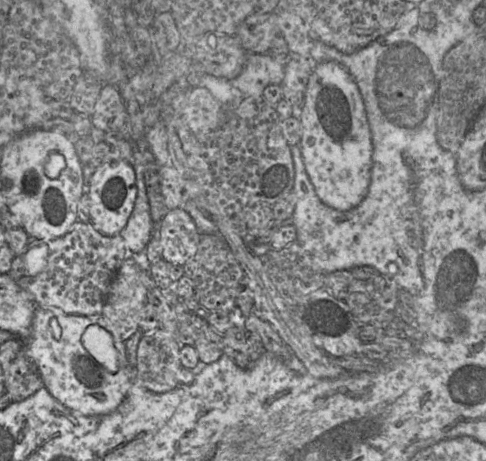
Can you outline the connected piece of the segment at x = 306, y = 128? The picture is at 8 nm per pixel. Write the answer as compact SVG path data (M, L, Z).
M323 62L314 67L299 109L299 120L299 147L319 199L341 212L359 206L371 184L373 144L361 94L343 66L336 62Z

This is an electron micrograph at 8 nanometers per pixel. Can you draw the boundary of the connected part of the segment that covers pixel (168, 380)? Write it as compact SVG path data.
M161 328L143 333L137 348L135 382L153 393L168 393L179 386L181 345L176 333Z

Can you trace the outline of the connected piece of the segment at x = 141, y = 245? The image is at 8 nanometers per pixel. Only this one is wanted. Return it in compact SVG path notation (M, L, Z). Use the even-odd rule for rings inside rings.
M132 155L132 167L134 169L135 178L136 178L135 200L132 206L131 213L129 215L129 218L127 220L127 223L125 227L120 231L119 235L123 238L128 252L141 252L146 248L146 245L148 244L148 242L153 236L153 222L151 220L150 210L147 203L147 192L146 192L146 187L144 183L145 167L140 167L140 163L137 160L133 160L133 155Z

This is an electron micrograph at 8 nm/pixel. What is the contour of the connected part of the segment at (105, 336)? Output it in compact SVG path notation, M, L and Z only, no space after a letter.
M90 325L81 336L85 350L109 372L119 370L118 352L109 331L99 325Z

